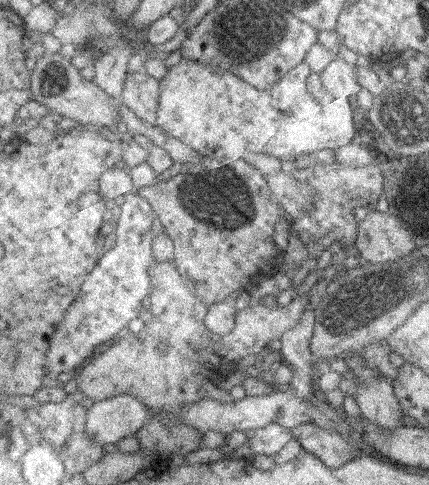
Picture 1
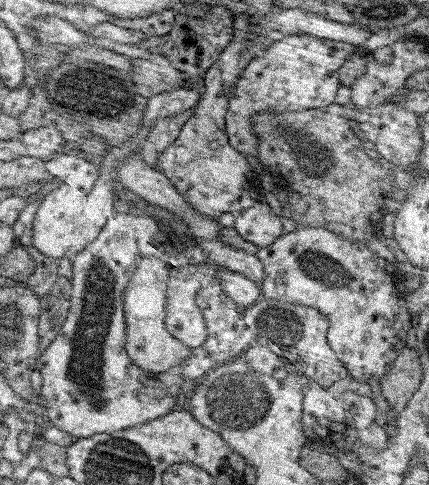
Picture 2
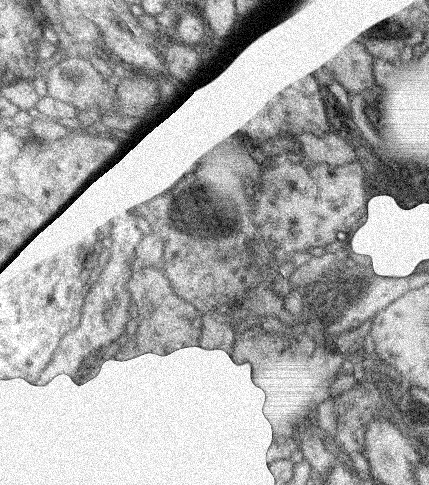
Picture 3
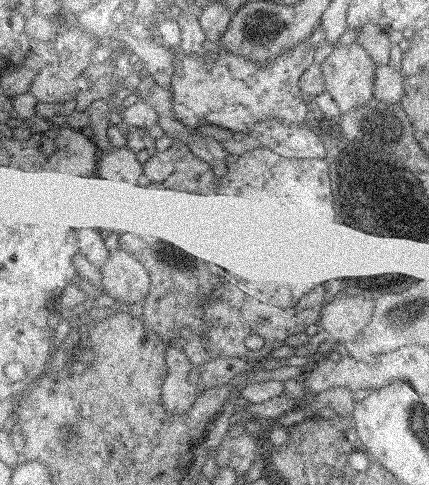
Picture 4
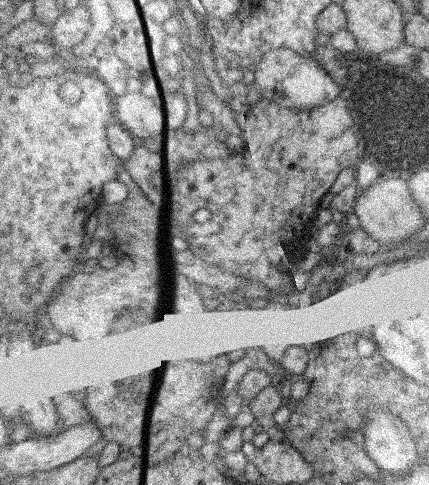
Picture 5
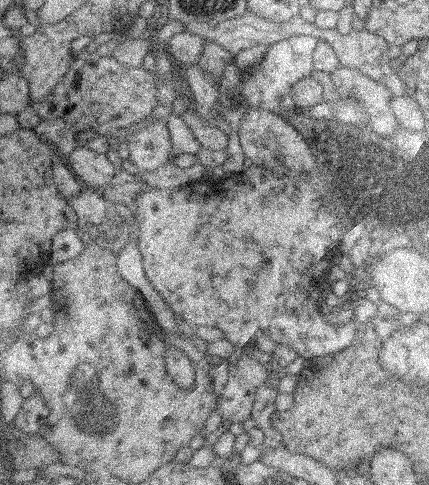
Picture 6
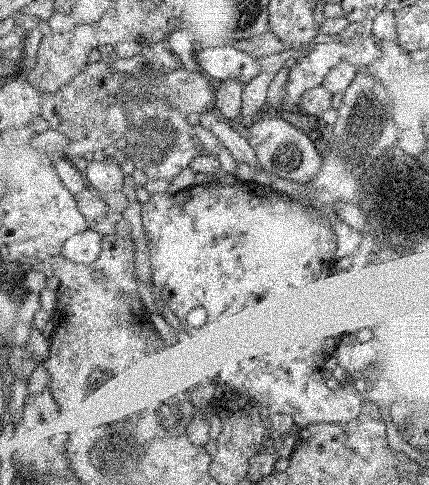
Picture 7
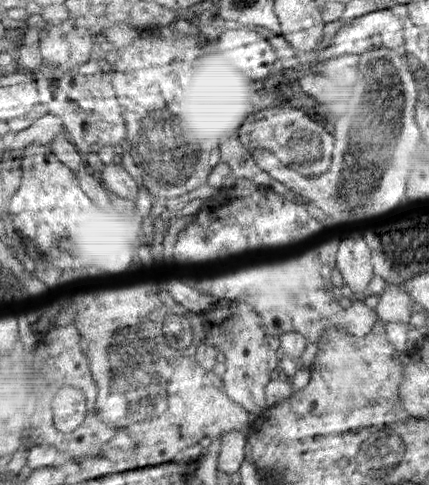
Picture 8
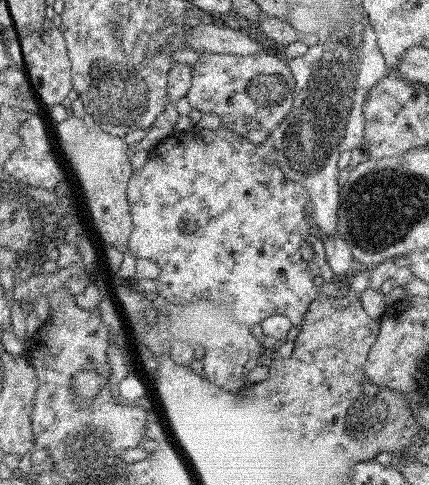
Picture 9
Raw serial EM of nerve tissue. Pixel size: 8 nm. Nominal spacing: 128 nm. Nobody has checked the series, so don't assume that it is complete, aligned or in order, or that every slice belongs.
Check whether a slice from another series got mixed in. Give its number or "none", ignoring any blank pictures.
2

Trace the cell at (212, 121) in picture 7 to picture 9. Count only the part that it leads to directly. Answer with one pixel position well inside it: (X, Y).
(334, 79)

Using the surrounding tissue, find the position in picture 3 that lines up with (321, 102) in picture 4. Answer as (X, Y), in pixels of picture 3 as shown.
(333, 90)

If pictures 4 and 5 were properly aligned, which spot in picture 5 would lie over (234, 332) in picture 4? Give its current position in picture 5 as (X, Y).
(252, 237)

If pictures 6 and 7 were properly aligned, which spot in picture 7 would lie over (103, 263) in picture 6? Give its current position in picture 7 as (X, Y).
(113, 269)

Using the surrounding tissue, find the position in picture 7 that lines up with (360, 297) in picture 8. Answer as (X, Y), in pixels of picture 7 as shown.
(353, 384)

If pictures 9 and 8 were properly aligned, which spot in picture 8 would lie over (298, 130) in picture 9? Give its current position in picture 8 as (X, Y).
(333, 194)

